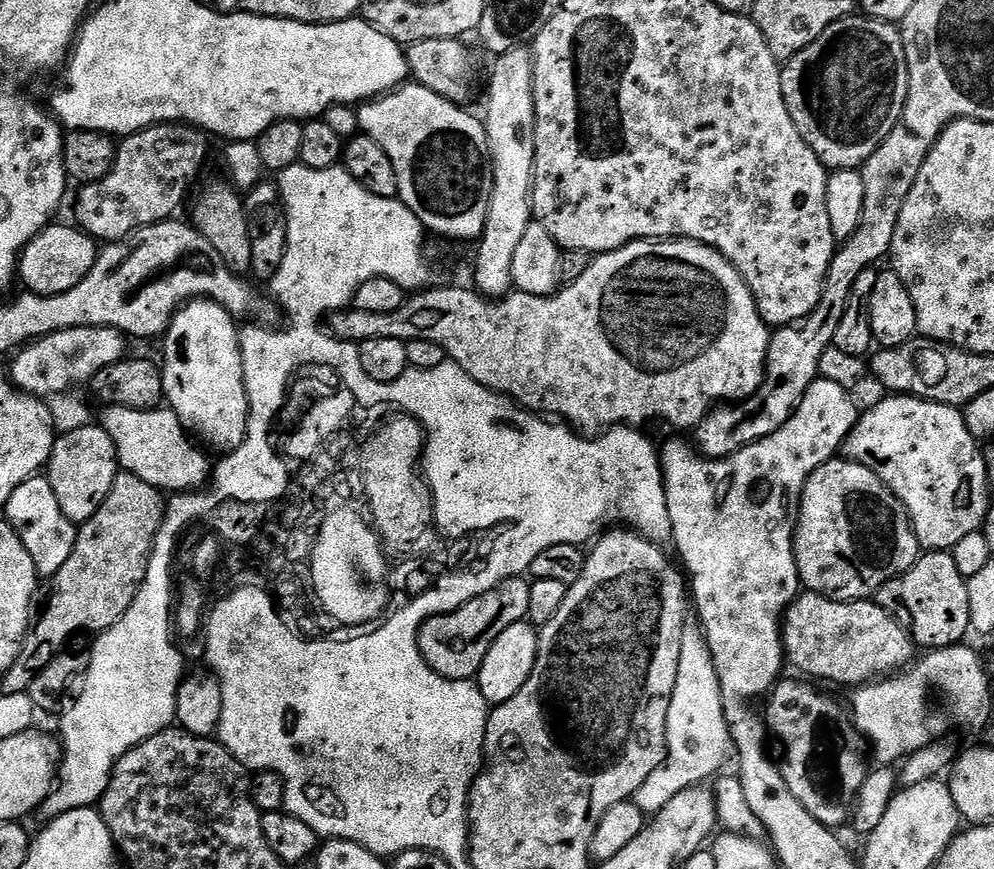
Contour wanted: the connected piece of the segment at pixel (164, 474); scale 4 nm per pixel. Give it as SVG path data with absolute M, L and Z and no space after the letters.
M161 406L150 410L105 407L102 427L116 443L116 456L125 472L142 478L150 486L164 494L187 493L200 490L210 480L208 460L191 444L189 433L171 408Z

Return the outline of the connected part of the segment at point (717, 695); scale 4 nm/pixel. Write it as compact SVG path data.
M696 622L684 625L678 678L674 682L674 694L666 714L666 746L668 756L664 759L664 767L654 770L654 774L650 774L650 778L638 786L634 797L634 803L646 814L661 812L666 802L682 794L682 790L703 785L723 773L724 763L728 756L730 760L734 752L718 674L712 661L712 651L708 649L708 637Z

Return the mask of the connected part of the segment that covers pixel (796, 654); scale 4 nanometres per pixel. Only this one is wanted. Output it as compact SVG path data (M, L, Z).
M805 591L782 617L782 639L787 663L805 672L800 673L805 677L813 676L808 677L813 681L863 686L907 668L914 660L908 631L871 599L829 600L827 596Z

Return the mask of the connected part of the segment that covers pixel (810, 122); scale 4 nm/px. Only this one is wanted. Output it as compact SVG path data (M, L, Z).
M857 14L847 16L834 26L828 27L818 37L818 42L810 42L794 58L783 65L780 73L782 94L798 134L818 154L824 167L829 170L838 168L859 169L886 142L890 130L900 121L904 103L908 97L908 63L904 39L900 37L900 28L881 20L871 20L869 16Z

